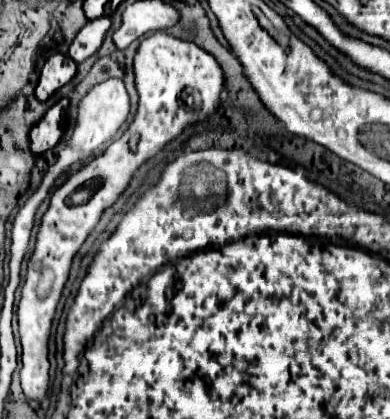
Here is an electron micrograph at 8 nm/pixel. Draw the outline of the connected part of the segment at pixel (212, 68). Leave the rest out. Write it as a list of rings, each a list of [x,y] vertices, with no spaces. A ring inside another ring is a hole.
[[[156,31],[140,41],[132,69],[138,91],[138,109],[134,121],[122,139],[114,141],[88,165],[72,171],[68,179],[50,195],[48,211],[42,215],[36,233],[36,245],[28,259],[22,297],[18,301],[18,329],[22,343],[20,383],[24,395],[32,401],[40,401],[48,391],[48,335],[78,247],[86,241],[102,211],[116,203],[134,171],[148,157],[156,155],[168,141],[180,135],[188,125],[198,123],[214,113],[220,95],[224,93],[224,75],[216,59],[198,45],[182,41],[164,31]]]

